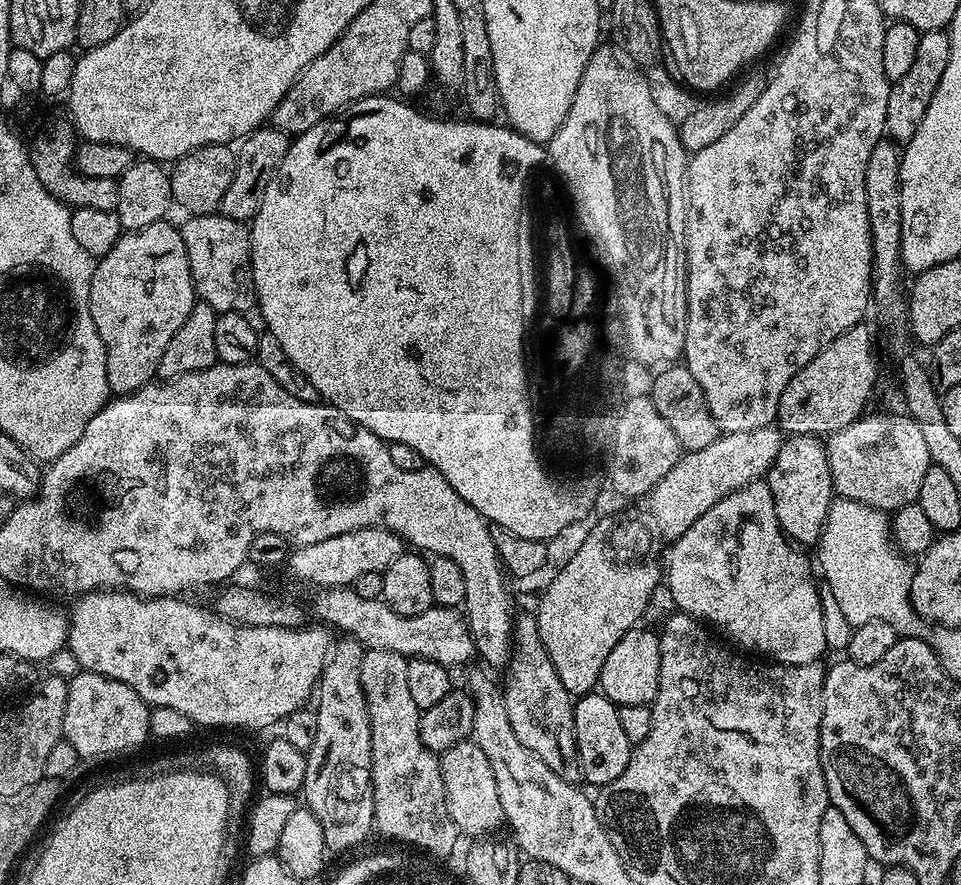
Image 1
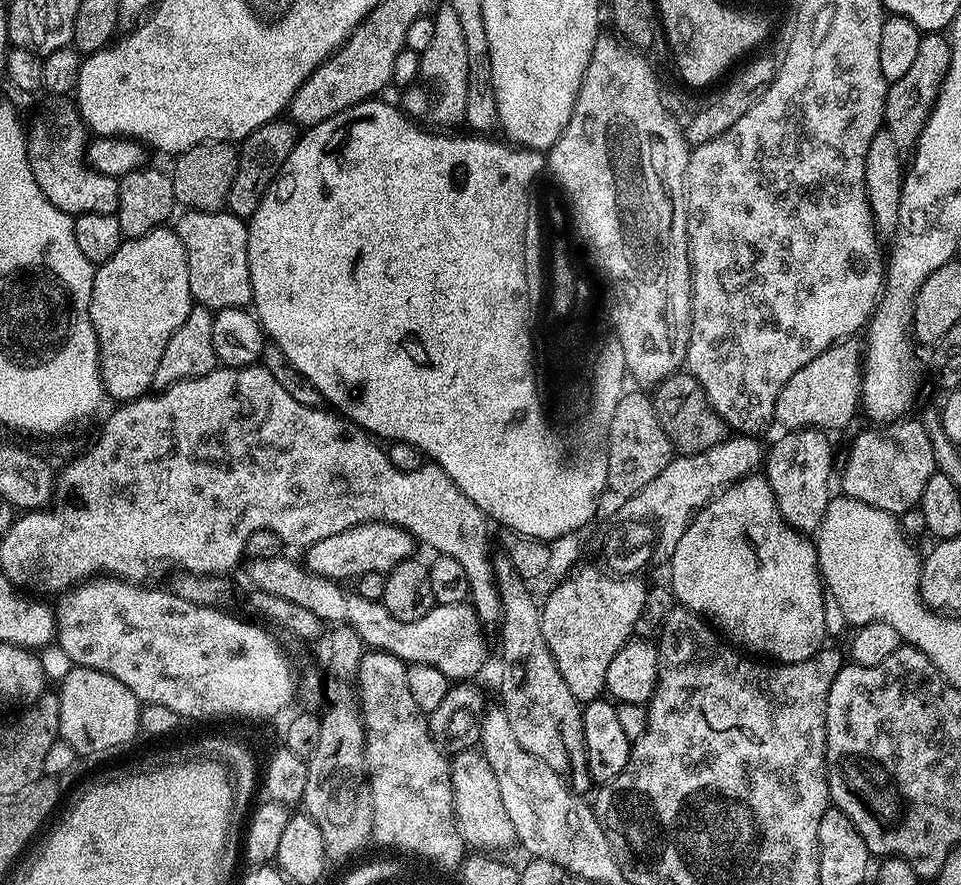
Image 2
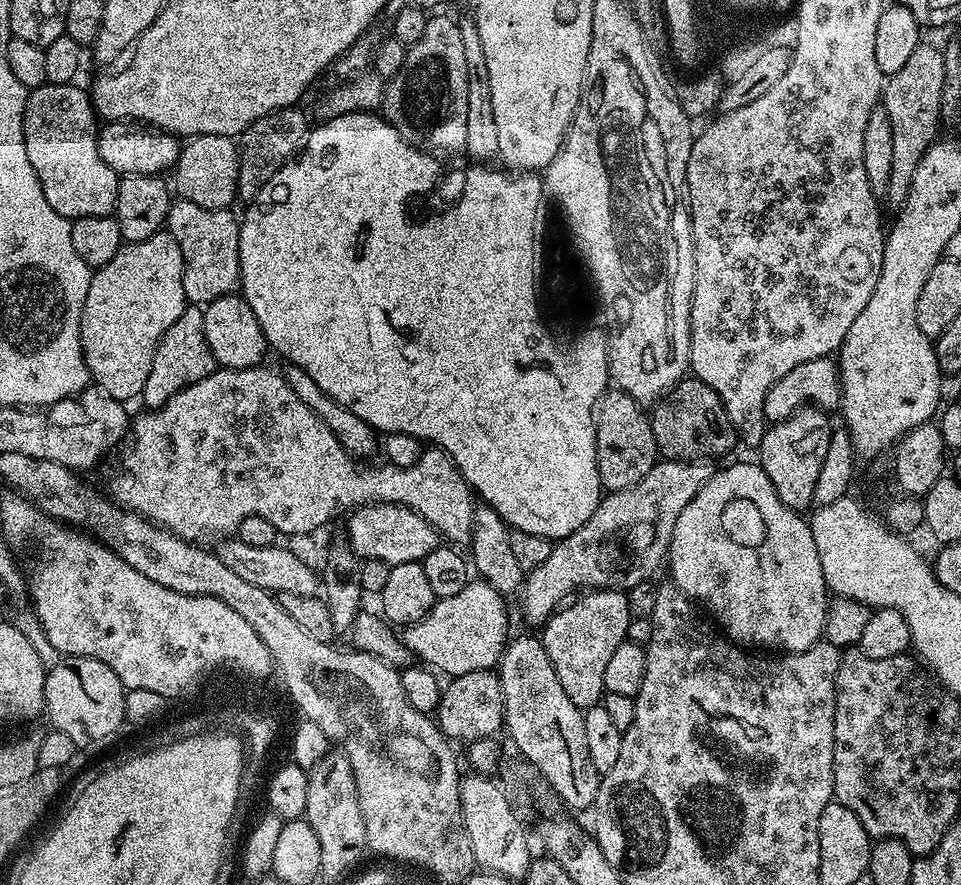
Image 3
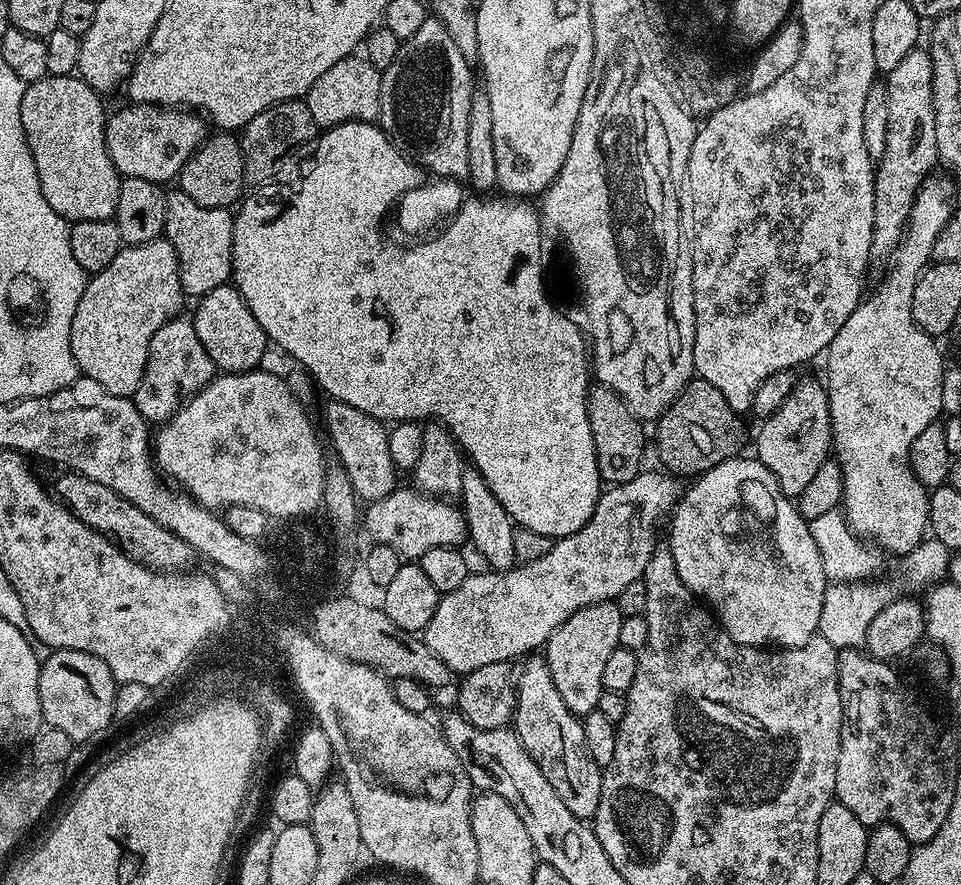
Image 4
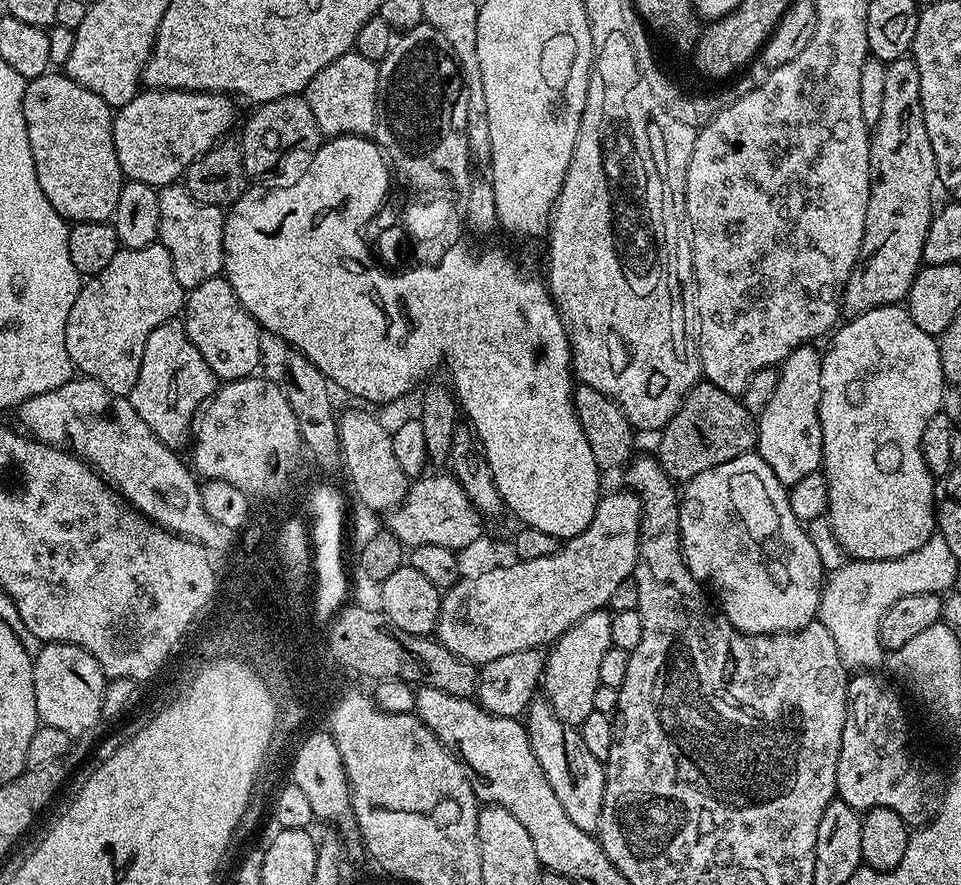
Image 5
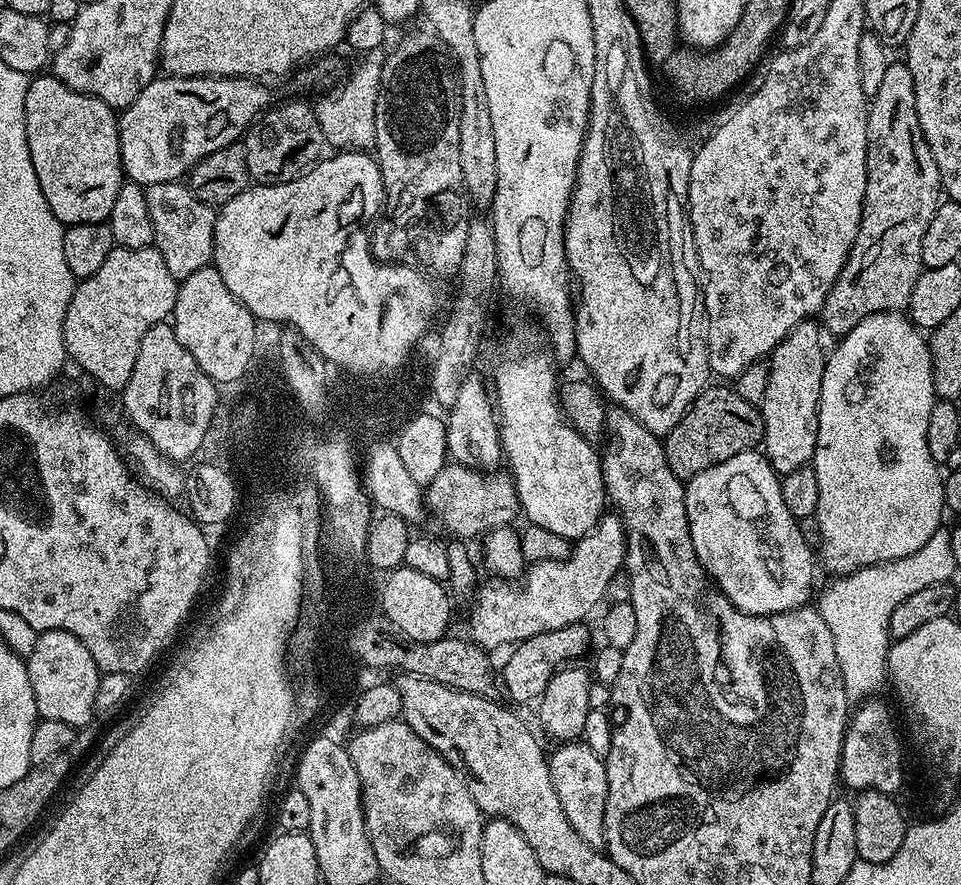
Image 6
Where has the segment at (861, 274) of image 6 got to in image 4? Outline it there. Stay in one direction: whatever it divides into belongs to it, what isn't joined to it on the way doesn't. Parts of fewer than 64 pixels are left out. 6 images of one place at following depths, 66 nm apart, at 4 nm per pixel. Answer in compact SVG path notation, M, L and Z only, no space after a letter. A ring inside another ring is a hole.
M920 46L910 50L894 70L886 73L888 85L888 106L890 124L886 130L886 150L875 165L876 181L874 182L874 234L872 235L873 257L891 257L892 251L900 243L904 229L908 226L908 216L912 212L912 203L920 189L920 183L937 167L936 139L934 138L934 106L932 105L932 83L934 70L928 52Z

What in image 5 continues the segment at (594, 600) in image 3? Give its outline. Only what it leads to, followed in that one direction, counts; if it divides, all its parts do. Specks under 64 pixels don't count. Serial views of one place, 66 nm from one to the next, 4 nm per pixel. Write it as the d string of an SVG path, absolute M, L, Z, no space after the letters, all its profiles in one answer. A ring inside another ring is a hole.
M608 610L586 614L570 630L566 630L547 649L544 662L542 692L548 705L564 724L579 726L594 712L594 694L600 689L599 668L606 650L614 647L612 640L613 613Z

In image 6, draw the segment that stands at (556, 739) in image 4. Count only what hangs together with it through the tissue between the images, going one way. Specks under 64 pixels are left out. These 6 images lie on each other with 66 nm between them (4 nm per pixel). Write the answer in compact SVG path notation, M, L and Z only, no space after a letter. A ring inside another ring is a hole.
M564 742L550 752L548 769L554 782L554 790L558 794L558 802L562 802L562 810L570 826L574 826L574 831L590 846L603 849L608 793L608 779L603 759L594 754L594 750L590 750L590 746L586 746L583 742Z

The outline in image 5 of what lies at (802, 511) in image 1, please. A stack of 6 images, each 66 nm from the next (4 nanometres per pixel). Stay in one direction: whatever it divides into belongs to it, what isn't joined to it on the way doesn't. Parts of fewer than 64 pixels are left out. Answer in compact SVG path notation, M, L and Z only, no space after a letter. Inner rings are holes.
M805 346L796 348L784 360L783 364L779 365L778 371L780 377L778 378L778 386L774 386L774 395L770 398L770 402L766 402L766 410L762 410L758 417L758 427L756 429L756 447L755 451L766 462L766 466L770 466L770 470L774 470L774 474L778 478L778 482L782 482L786 486L791 486L802 482L802 478L806 478L806 474L814 474L821 471L824 463L824 447L822 446L822 422L820 421L820 403L822 402L822 356L818 351L815 352L815 347Z

